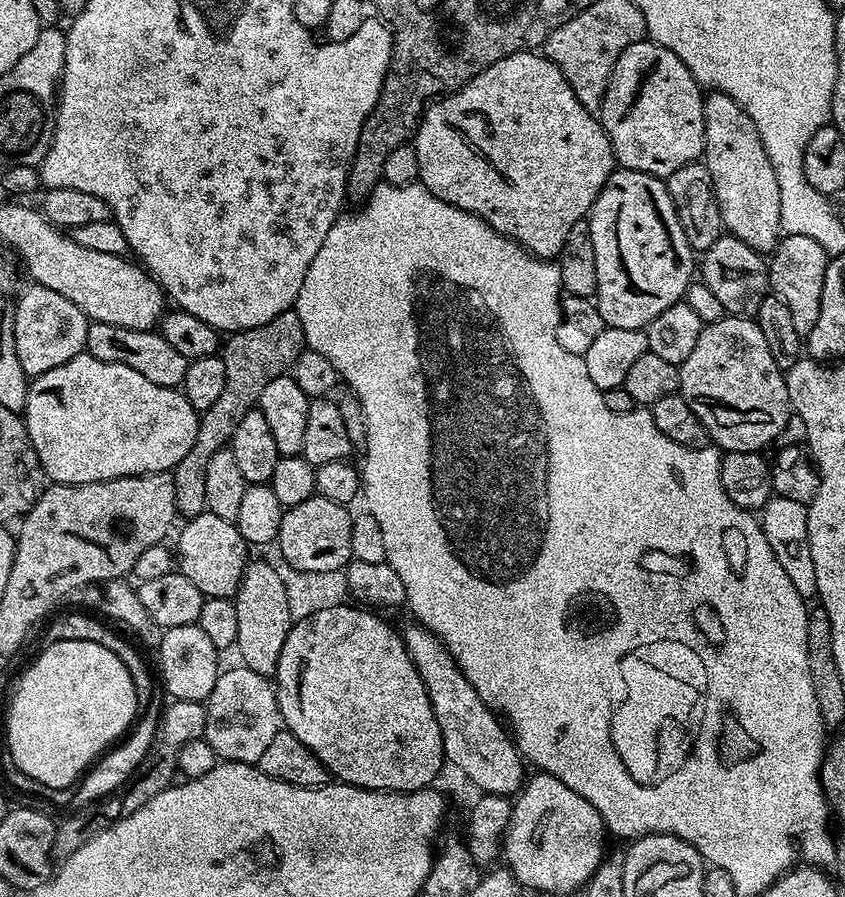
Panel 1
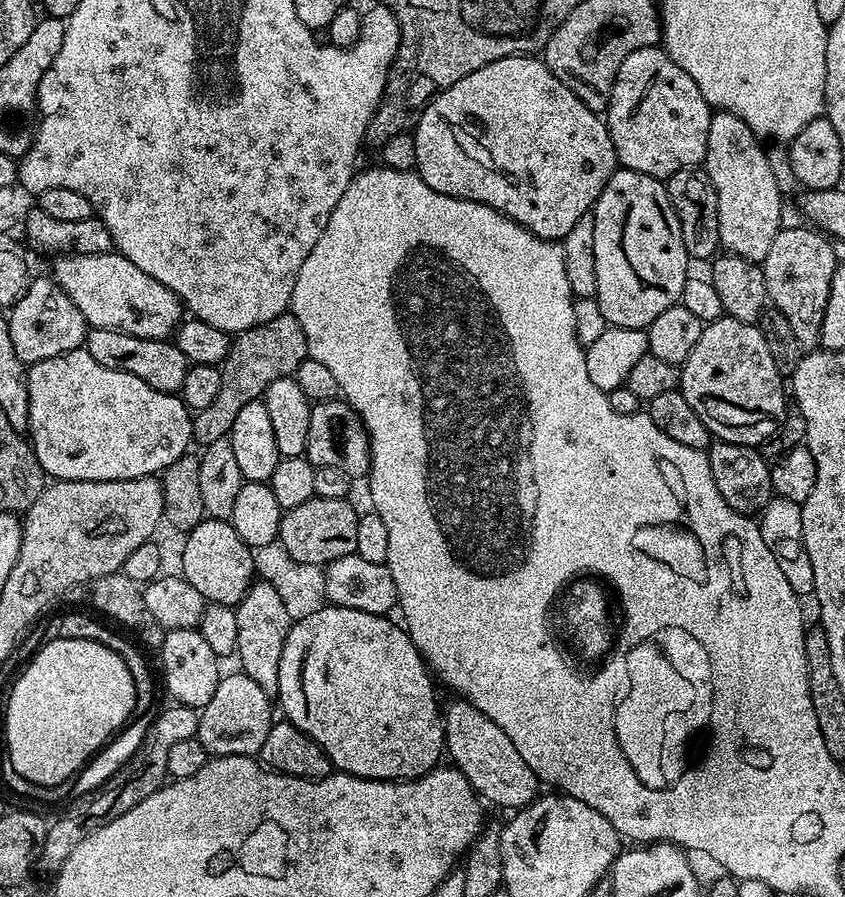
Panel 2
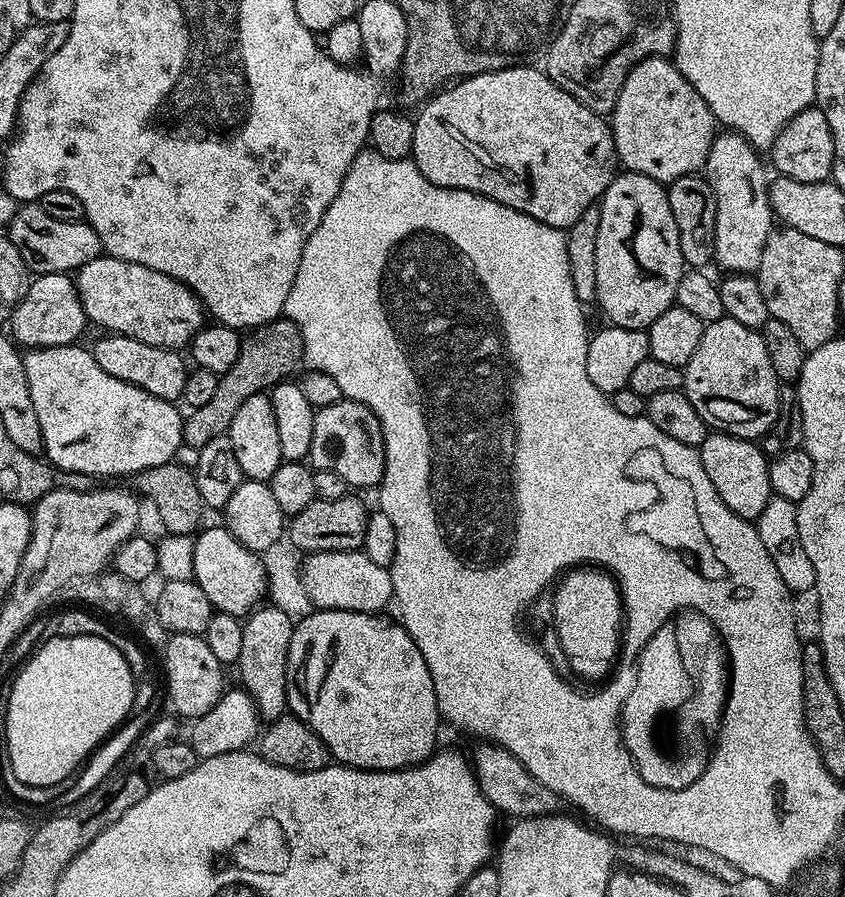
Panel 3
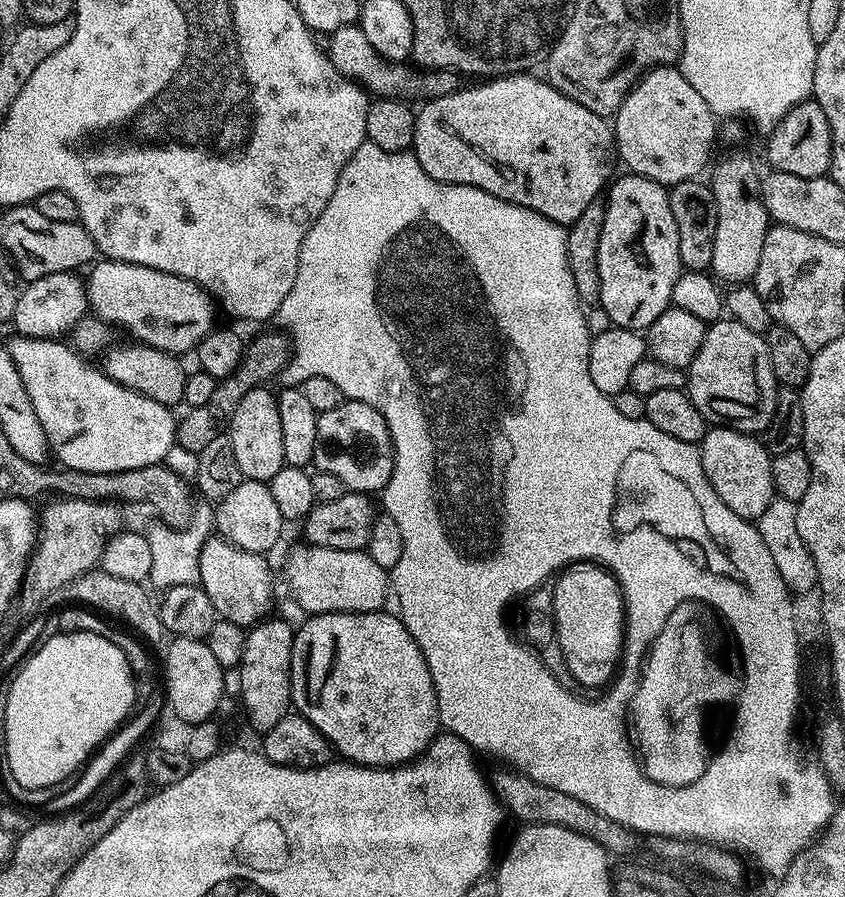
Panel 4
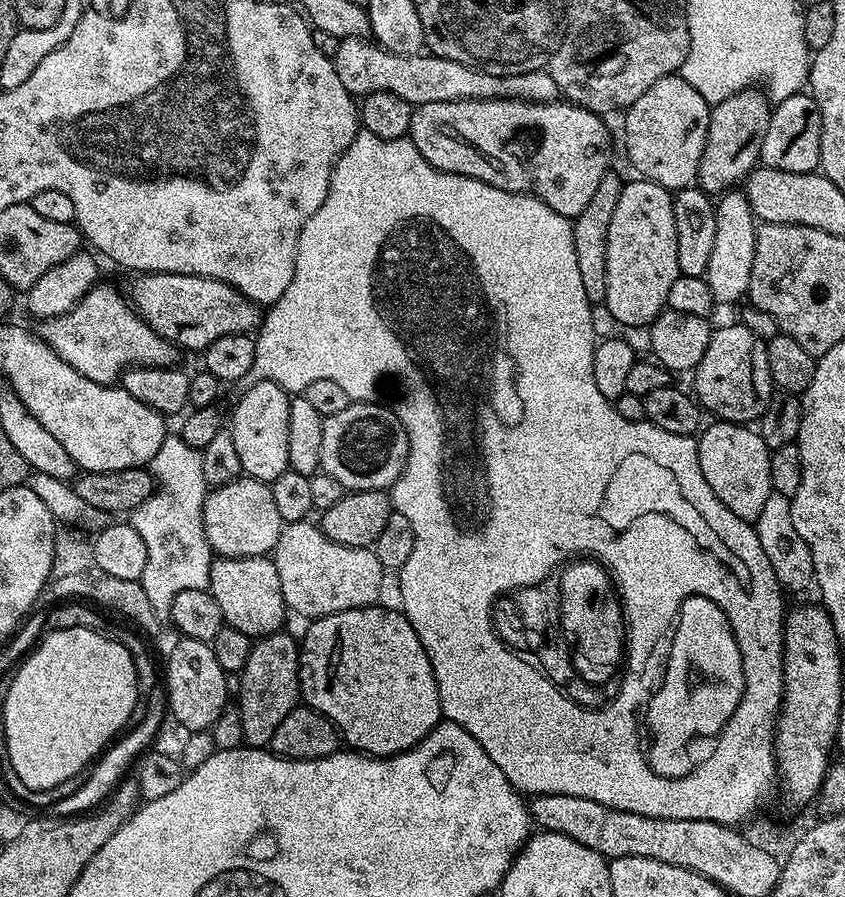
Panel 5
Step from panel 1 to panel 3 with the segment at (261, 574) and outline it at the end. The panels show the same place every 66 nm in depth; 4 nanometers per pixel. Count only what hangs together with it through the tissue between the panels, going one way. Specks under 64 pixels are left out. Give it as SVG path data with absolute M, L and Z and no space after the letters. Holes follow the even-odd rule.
M260 606L243 621L242 654L238 671L243 685L259 717L271 722L285 715L288 703L288 651L294 621L278 607Z

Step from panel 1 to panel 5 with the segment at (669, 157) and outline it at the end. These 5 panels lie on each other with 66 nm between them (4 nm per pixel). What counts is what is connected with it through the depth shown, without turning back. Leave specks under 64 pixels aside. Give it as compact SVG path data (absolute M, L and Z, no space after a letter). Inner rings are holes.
M673 74L654 82L642 98L638 98L626 109L624 116L624 148L628 151L628 160L637 168L639 175L646 180L653 180L658 186L669 190L687 188L697 183L702 162L702 150L706 146L706 134L710 126L712 108L686 82L684 77Z

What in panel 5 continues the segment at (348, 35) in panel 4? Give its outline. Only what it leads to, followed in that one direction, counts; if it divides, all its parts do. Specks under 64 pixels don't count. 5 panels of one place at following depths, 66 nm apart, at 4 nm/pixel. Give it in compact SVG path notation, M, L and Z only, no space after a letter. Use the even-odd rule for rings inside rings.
M355 36L339 41L337 52L331 57L334 70L342 86L354 98L369 96L371 92L393 92L406 103L419 106L430 102L447 100L498 100L515 98L534 100L538 104L555 101L558 89L551 71L519 72L517 76L506 76L477 68L475 64L454 62L431 54L401 54L393 52L379 43Z

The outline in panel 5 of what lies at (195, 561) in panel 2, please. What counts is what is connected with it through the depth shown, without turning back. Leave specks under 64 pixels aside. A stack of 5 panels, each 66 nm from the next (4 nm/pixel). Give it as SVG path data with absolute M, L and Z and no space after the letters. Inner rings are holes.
M268 556L213 559L208 591L214 602L218 602L218 610L222 610L227 627L242 630L242 634L253 638L269 636L285 627L286 605L275 559Z

